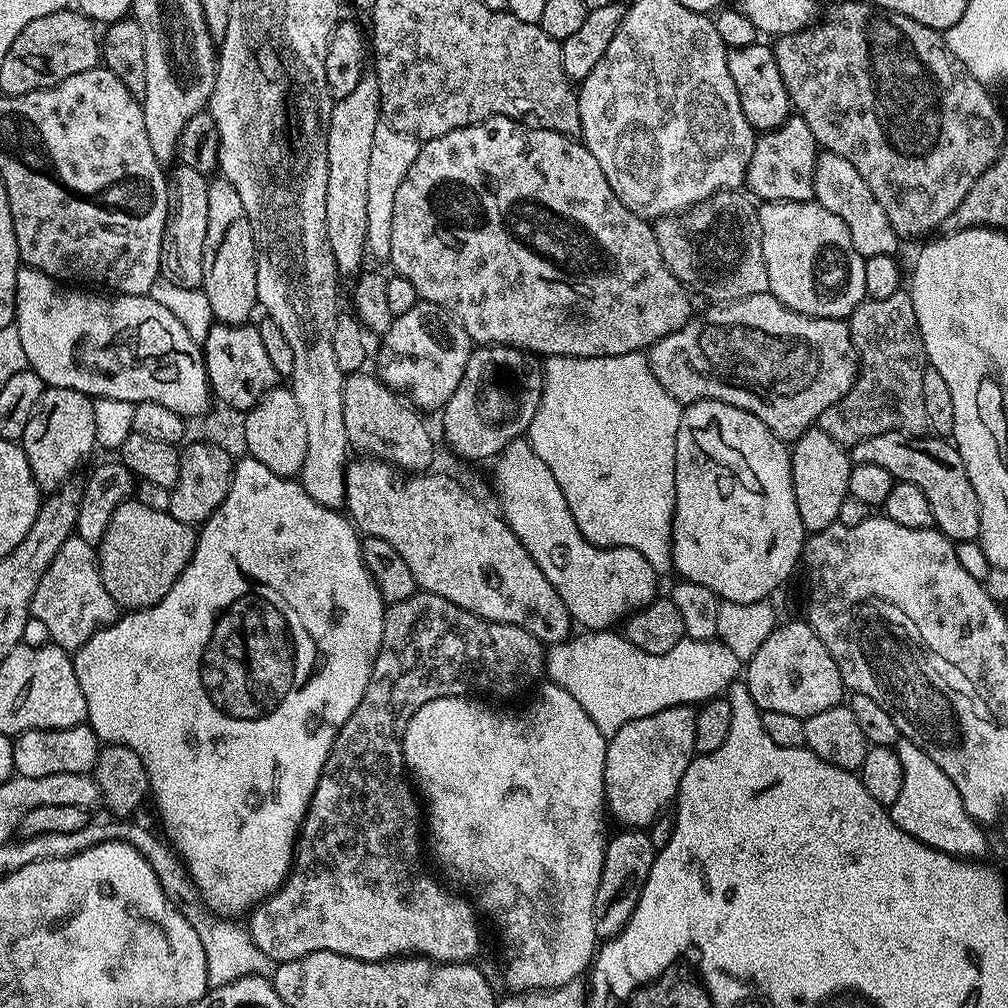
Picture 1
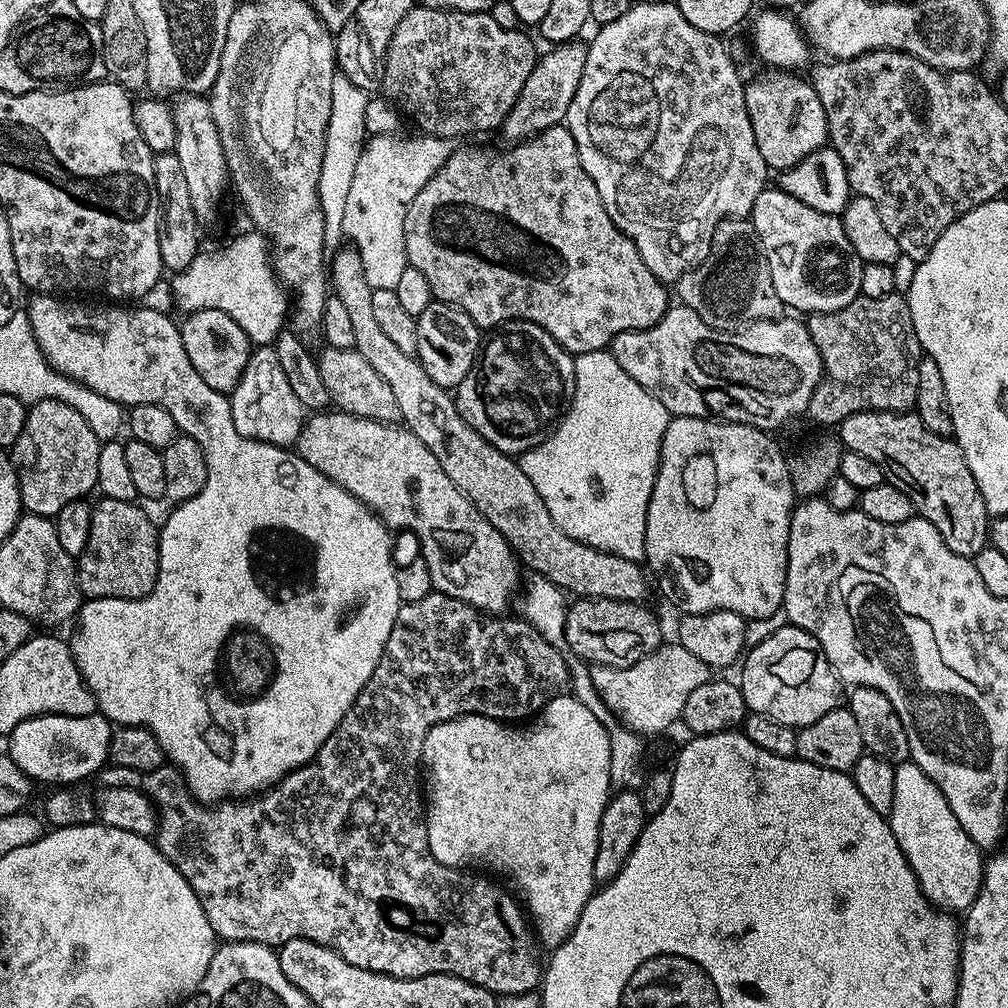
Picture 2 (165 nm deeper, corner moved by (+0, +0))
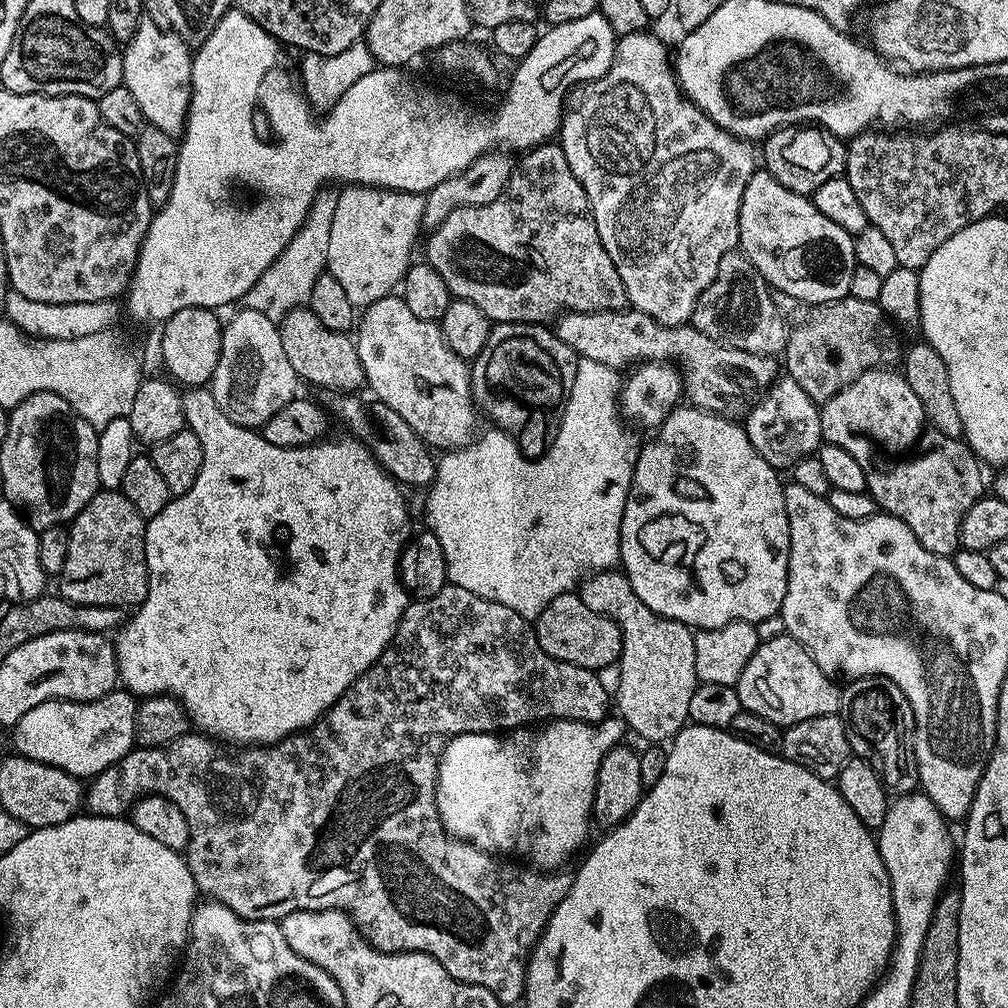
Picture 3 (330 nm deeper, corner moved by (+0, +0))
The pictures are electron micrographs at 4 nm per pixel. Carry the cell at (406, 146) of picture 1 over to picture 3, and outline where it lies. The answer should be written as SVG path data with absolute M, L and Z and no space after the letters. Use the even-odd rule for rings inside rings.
M349 184L336 192L334 223L330 225L330 250L328 251L327 272L338 278L343 292L358 310L363 310L378 298L393 295L392 288L401 283L404 275L414 263L412 251L416 248L416 239L422 236L422 210L424 196L419 192L395 192L389 188L367 188L365 184Z

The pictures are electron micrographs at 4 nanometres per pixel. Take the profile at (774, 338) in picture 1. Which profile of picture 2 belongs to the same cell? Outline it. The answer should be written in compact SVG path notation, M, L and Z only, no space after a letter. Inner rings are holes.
M677 303L675 306L669 307L668 313L658 322L654 322L654 326L637 332L623 332L615 336L610 345L610 351L612 357L618 362L618 366L622 366L622 370L626 370L626 374L630 374L630 378L634 378L634 382L638 382L638 386L642 386L650 394L654 394L654 398L658 398L658 402L662 402L662 406L666 406L666 410L672 416L712 417L734 424L752 424L755 428L773 430L772 428L778 427L779 424L784 424L787 420L794 419L795 416L803 417L807 413L810 398L820 385L820 379L824 377L824 363L818 346L814 346L814 338L810 338L807 323L803 319L788 319L757 320L756 323L741 327L739 330L711 328L709 324L702 322L702 318L698 318L698 314L694 314L694 310L690 310L685 304Z

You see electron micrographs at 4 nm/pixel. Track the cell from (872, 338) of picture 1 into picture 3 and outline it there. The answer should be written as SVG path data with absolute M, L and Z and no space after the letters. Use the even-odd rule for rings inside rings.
M773 291L772 297L774 298L774 306L778 306L778 310L784 315L785 320L788 322L788 345L784 347L782 353L782 364L784 360L785 366L788 367L788 369L786 369L787 375L792 376L794 382L798 382L798 386L802 386L802 390L806 390L806 394L810 394L810 398L816 401L817 405L822 406L830 398L834 398L834 394L838 394L843 388L850 386L850 382L854 382L854 378L866 374L866 370L870 370L871 368L887 368L901 363L902 347L900 348L900 336L896 333L896 331L898 331L897 325L889 319L887 313L880 308L877 301L871 300L870 302L862 302L862 298L854 298L853 296L846 295L843 296L841 300L827 300L821 304L814 304L807 300L794 298L785 292L777 291Z

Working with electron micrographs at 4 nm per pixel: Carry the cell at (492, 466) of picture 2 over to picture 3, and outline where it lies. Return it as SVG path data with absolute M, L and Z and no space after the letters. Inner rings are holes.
M609 570L588 574L578 585L578 595L590 610L610 618L620 628L622 634L622 650L620 651L620 677L618 690L614 693L614 704L620 707L619 719L623 720L629 729L632 728L644 740L671 741L672 737L680 733L680 729L689 723L688 711L690 698L694 698L697 686L696 671L694 670L694 638L696 632L687 624L671 620L665 616L654 614L646 602L634 594L634 586L630 586L627 576L620 570Z

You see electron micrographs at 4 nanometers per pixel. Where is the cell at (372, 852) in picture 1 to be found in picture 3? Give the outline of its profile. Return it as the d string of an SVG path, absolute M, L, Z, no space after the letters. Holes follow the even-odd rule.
M449 582L445 584L442 590L438 590L438 594L434 594L434 598L426 598L425 600L413 599L405 606L402 618L396 627L396 633L392 635L392 643L388 645L386 650L382 650L379 658L342 693L338 698L338 702L334 702L334 706L329 708L311 728L306 728L302 732L295 732L293 736L279 740L276 744L265 744L263 746L225 746L223 743L217 742L212 737L205 736L199 731L189 730L183 736L174 738L174 742L166 742L162 746L154 746L153 748L133 747L132 751L124 755L117 764L110 766L106 770L102 770L99 774L91 777L87 781L83 807L93 816L120 816L121 814L127 813L132 805L144 796L161 796L162 798L166 798L170 802L174 802L174 806L178 806L178 810L182 810L182 814L186 818L186 826L190 830L186 859L190 874L196 883L196 891L201 897L218 901L222 906L234 910L234 914L238 914L243 920L274 920L279 922L283 920L286 914L294 914L298 910L326 910L327 908L336 908L339 912L347 912L351 916L360 935L363 936L364 941L370 946L374 946L383 952L421 952L430 958L434 958L434 962L442 965L446 970L446 974L450 974L456 980L461 980L467 984L477 984L486 990L490 990L490 994L494 994L494 998L498 998L498 1002L502 1006L508 1006L508 1004L519 1005L524 994L524 978L528 973L528 957L532 955L533 948L536 947L536 943L539 942L545 926L548 925L548 919L552 917L554 910L562 902L562 898L566 898L566 894L570 894L573 873L571 871L568 872L568 870L560 870L555 874L549 874L547 871L537 870L532 866L519 868L516 864L507 864L504 861L507 859L497 858L493 853L484 851L483 848L475 848L473 844L467 844L464 840L457 840L455 836L449 836L448 831L442 826L440 815L436 809L436 775L440 769L440 756L444 753L444 747L448 745L448 741L452 740L455 736L461 736L464 732L495 733L497 730L519 730L531 725L533 723L531 720L536 720L535 722L581 720L587 724L598 724L609 715L608 704L610 708L610 693L602 690L602 682L598 682L596 672L593 669L574 666L570 662L562 662L561 660L556 660L550 654L546 654L546 650L542 650L542 646L538 646L535 627L518 614L514 614L514 610L510 610L510 606L502 606L498 602L490 602L486 598L478 598L478 594L474 594L470 590L462 590L462 586Z

